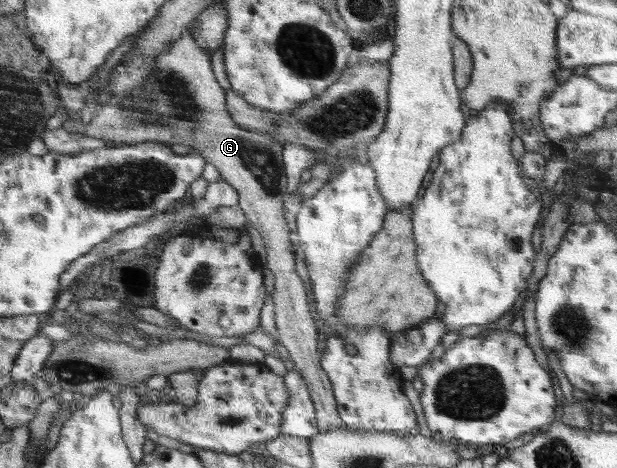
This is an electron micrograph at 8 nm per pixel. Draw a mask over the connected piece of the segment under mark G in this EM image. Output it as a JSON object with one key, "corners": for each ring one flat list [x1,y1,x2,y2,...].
{"corners":[[191,33,173,41,168,54,158,56,155,71,148,74,147,82,135,92,135,114,141,116,141,112,149,110,151,118,157,122,149,130,132,127,132,116,128,116,128,111,122,110,124,104,118,104,114,97,100,106,100,110,96,110,87,125,79,118,68,115,62,128,66,133,80,133,113,142,154,140,169,144,170,139,192,147,208,164,220,171,221,180,238,192,237,205,264,241,267,252,265,266,275,278,273,300,276,337,288,350,294,369,307,383,310,399,315,403,319,432,344,429,345,424,337,409,332,383,320,366,319,330,306,301,306,288,296,273,296,259,291,251,290,240,293,235,284,218,286,210,283,204,287,195,287,177,283,164,284,143,235,123,231,113,227,111,226,90,214,78,211,57,206,49,199,47]]}

